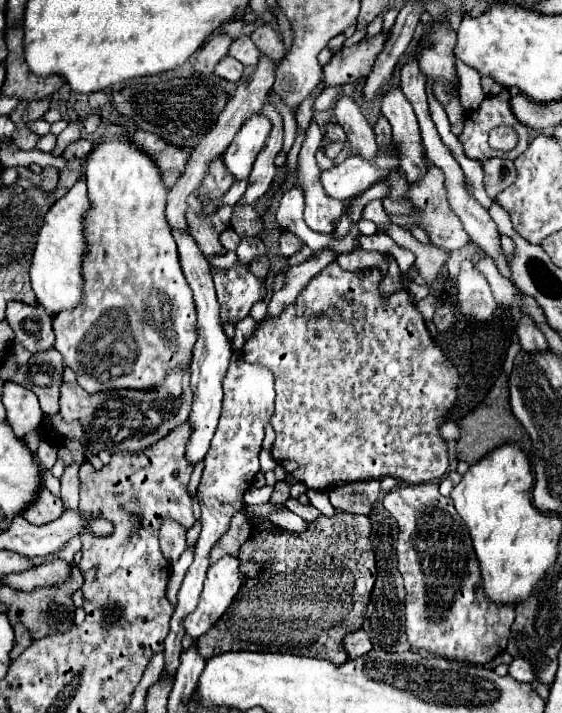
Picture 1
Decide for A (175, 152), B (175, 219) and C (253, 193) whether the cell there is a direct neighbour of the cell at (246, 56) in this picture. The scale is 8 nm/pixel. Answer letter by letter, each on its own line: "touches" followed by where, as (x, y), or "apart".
A: apart
B: touches (256, 63)
C: apart

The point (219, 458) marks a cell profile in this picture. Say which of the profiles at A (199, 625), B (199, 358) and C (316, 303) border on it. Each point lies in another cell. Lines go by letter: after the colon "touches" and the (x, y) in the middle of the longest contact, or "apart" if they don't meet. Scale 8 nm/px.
A: touches (198, 600)
B: touches (221, 406)
C: touches (273, 382)

